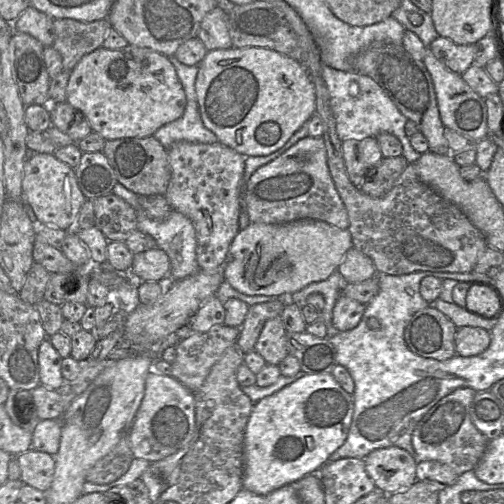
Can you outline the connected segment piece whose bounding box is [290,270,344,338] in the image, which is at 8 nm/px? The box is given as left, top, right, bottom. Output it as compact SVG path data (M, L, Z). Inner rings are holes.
M338 270L333 272L326 280L313 282L298 292L291 295L291 302L300 306L305 304L305 300L310 294L321 294L325 301L325 306L321 313L319 313L319 319L321 319L327 328L327 337L334 336L338 330L336 330L332 324L333 309L339 295L342 293L344 281L342 275Z

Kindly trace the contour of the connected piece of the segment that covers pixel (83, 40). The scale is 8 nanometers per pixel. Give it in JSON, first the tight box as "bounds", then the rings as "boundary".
{"bounds":[52,19,110,72],"boundary":[[[54,19],[52,47],[61,55],[63,70],[71,72],[85,55],[102,47],[110,28],[108,19],[93,22]]]}

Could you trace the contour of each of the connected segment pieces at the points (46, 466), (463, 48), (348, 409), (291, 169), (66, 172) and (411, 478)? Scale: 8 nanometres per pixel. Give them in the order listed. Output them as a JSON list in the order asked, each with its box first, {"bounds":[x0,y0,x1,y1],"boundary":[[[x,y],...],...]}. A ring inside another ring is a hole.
[{"bounds":[13,449,55,493],"boundary":[[[33,449],[13,457],[17,458],[23,484],[46,493],[54,475],[55,457]]]},{"bounds":[428,36,475,75],"boundary":[[[439,36],[430,44],[428,51],[449,70],[460,75],[474,64],[475,46],[471,44],[460,45]]]},{"bounds":[243,373,353,495],"boundary":[[[331,373],[303,374],[295,382],[256,402],[244,433],[243,488],[266,495],[306,475],[318,473],[330,455],[345,442],[353,411],[353,396],[338,384]]]},{"bounds":[244,136,349,229],"boundary":[[[307,136],[271,162],[259,167],[244,189],[244,205],[251,223],[281,224],[311,218],[348,229],[349,217],[327,165],[322,136]]]},{"bounds":[22,153,87,230],"boundary":[[[30,153],[24,163],[22,200],[32,207],[38,225],[73,230],[87,199],[78,185],[75,169],[58,160],[54,154]]]},{"bounds":[363,446,418,495],"boundary":[[[391,446],[375,449],[363,461],[375,488],[387,495],[408,489],[417,481],[418,461],[414,454],[402,448]]]}]

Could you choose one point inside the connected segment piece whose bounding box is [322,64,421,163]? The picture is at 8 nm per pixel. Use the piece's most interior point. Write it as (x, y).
(361, 108)

